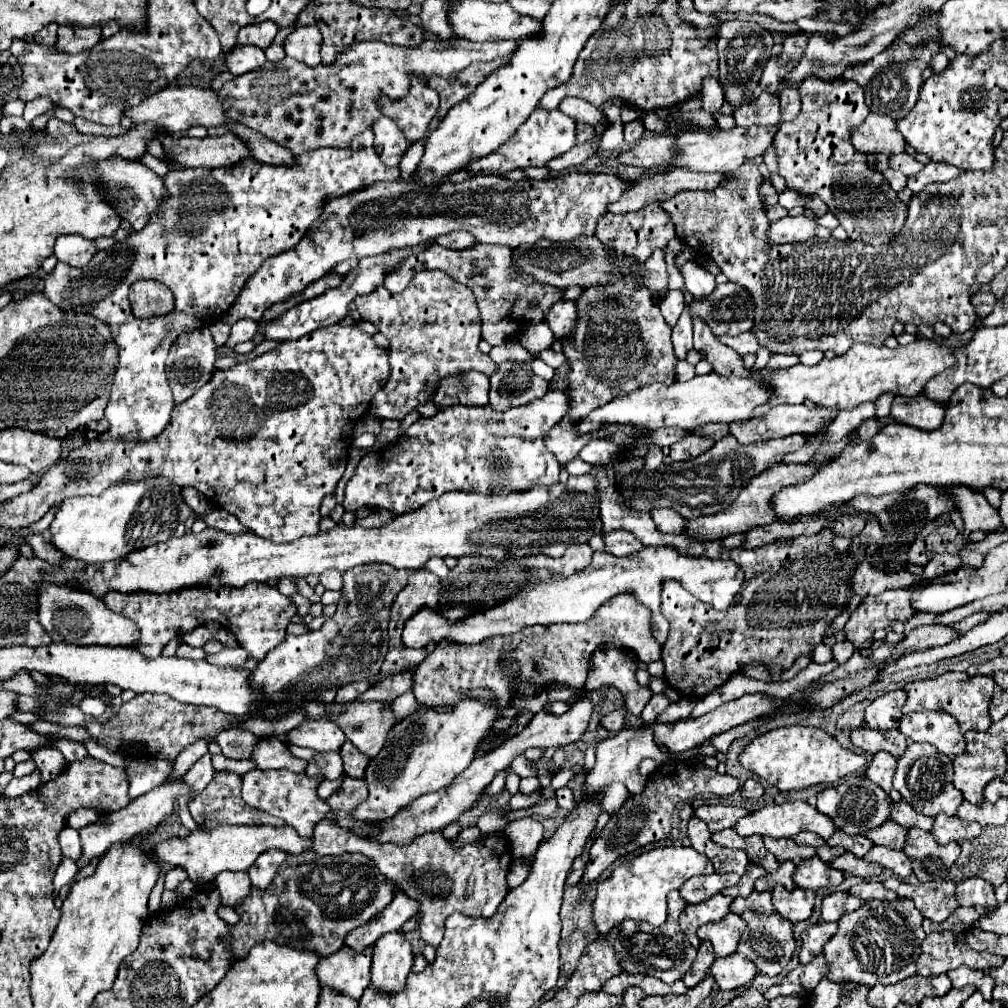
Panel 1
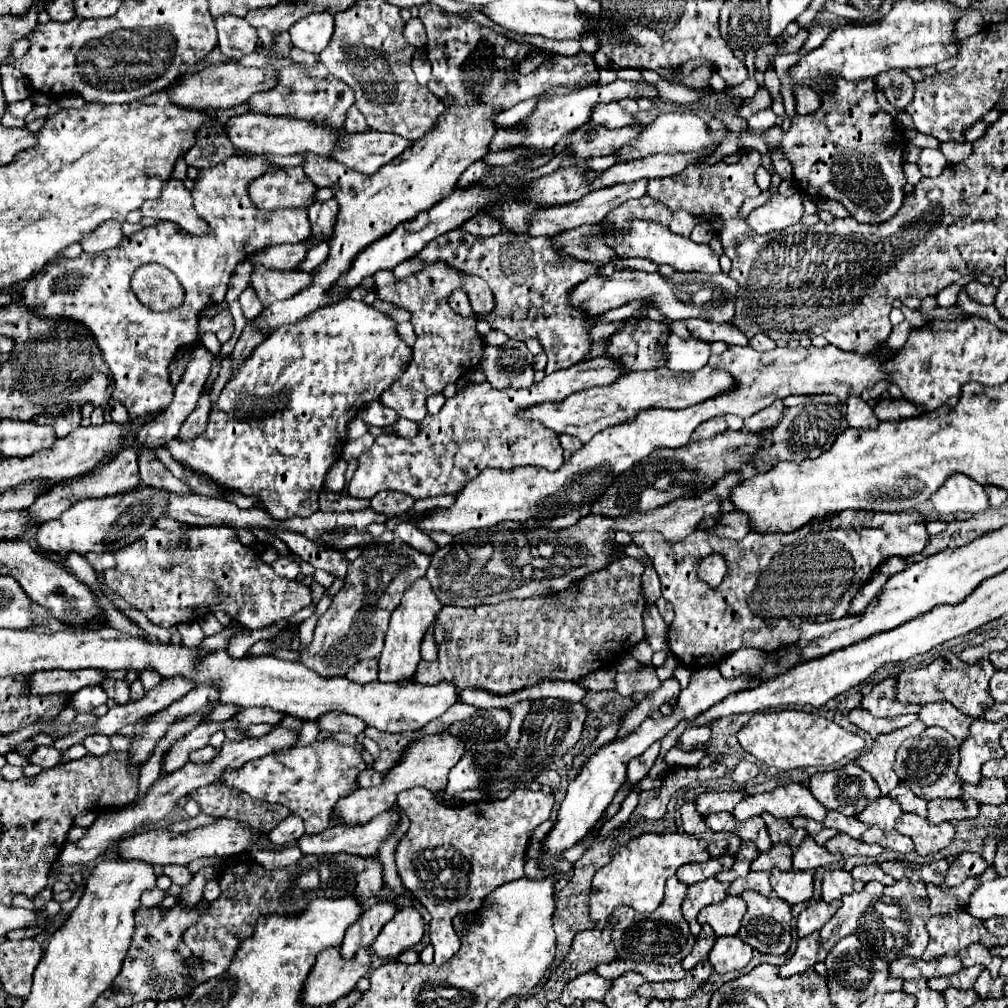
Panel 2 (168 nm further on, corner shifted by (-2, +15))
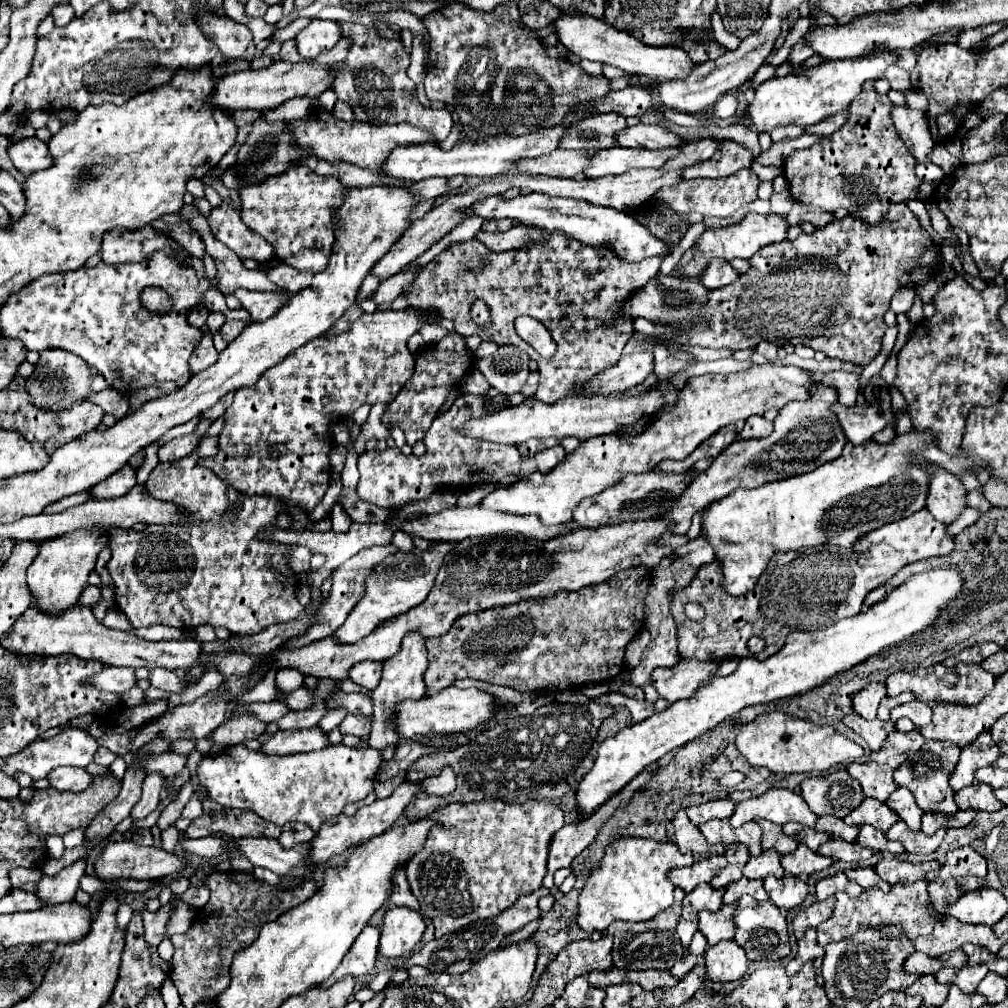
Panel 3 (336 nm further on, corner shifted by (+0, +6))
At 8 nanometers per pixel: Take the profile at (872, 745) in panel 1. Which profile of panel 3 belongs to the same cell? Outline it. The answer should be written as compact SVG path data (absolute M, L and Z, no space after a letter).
M857 713L845 715L843 723L845 723L849 729L853 729L857 735L861 735L861 737L867 741L867 745L869 745L871 751L881 749L885 737L895 729L891 723L883 723L883 721L879 721L879 719L865 721L865 719L863 719L861 715L857 715Z

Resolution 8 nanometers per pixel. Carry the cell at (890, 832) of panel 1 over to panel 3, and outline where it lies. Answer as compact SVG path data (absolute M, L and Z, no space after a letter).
M865 799L853 813L849 813L845 817L845 823L847 825L873 825L877 829L881 829L883 833L889 831L889 827L897 821L897 813L887 807L885 803L881 801L873 801L873 799Z

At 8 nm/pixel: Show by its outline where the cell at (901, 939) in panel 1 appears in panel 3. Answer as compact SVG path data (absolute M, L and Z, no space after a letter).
M915 881L911 885L899 883L899 885L893 885L887 893L883 893L879 887L871 887L871 889L865 889L857 899L849 899L847 893L837 893L835 899L837 899L837 907L831 919L817 927L817 937L821 947L843 941L861 929L869 929L869 927L883 929L891 925L901 927L905 937L915 941L917 937L927 937L933 931L937 921L937 913L933 913L933 905L927 895L927 881Z

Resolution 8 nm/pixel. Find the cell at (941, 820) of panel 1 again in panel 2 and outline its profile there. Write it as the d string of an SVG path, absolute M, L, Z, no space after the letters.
M931 800L927 820L931 824L941 822L959 822L967 818L975 818L979 814L979 804L975 800Z

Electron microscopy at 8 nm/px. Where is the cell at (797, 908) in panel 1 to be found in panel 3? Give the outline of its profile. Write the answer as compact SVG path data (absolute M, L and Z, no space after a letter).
M775 875L765 877L765 891L769 893L769 899L783 911L789 911L797 905L801 905L807 897L807 883L799 877L785 875L777 879Z

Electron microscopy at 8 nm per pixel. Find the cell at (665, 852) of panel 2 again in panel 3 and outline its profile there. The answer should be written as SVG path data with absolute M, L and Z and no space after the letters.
M617 837L605 851L605 857L601 859L599 867L589 875L585 887L579 893L579 917L577 923L583 931L605 931L613 921L625 919L625 921L649 921L659 911L673 905L673 883L667 879L667 873L673 867L679 865L693 865L693 855L683 855L679 847L671 841L659 843L653 839L641 839L641 837Z

